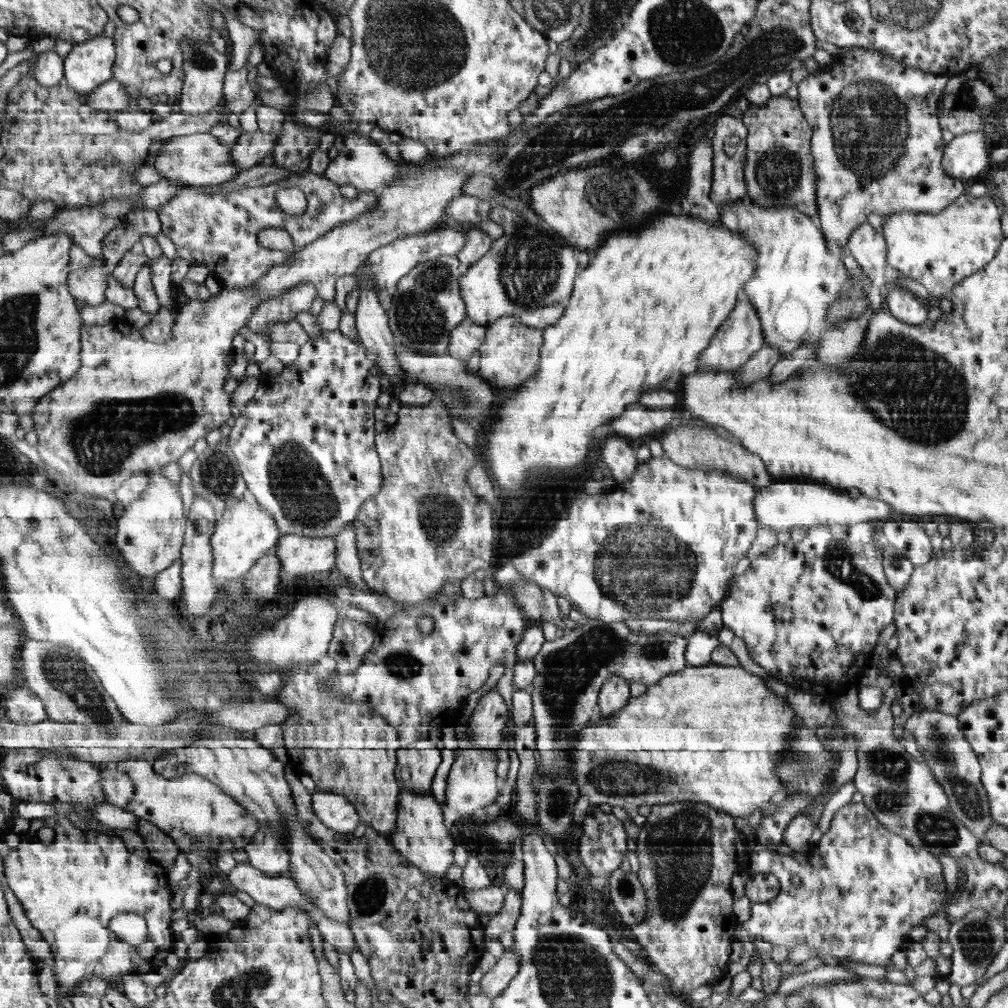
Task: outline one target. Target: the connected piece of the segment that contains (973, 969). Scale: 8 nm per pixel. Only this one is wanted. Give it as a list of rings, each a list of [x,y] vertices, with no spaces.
[[[973,908],[961,920],[951,922],[949,944],[953,948],[953,954],[949,958],[951,972],[947,976],[947,982],[957,984],[961,988],[961,986],[969,986],[969,984],[975,984],[977,980],[981,980],[1005,942],[1007,942],[1005,928],[1003,928],[1001,920],[997,916],[993,916],[993,912],[987,912],[985,908]]]

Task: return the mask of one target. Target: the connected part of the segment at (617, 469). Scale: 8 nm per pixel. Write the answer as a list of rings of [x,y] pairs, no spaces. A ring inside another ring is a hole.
[[[619,436],[607,438],[607,442],[601,446],[601,460],[611,470],[611,476],[617,484],[629,482],[629,478],[637,470],[635,450],[631,450],[625,438]]]

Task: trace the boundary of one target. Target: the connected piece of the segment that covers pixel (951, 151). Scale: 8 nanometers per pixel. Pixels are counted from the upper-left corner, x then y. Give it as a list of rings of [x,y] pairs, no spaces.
[[[969,132],[949,142],[945,148],[945,158],[941,160],[941,168],[953,180],[977,180],[981,170],[989,166],[987,154],[989,150],[985,150],[983,134]]]

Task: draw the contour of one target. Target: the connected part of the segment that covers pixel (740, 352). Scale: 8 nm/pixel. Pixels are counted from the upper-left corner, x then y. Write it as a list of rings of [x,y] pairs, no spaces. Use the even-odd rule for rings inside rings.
[[[747,296],[741,298],[741,304],[737,304],[737,310],[725,320],[725,326],[713,336],[713,342],[705,352],[699,356],[699,366],[703,368],[715,368],[715,370],[739,370],[743,364],[751,360],[755,352],[765,348],[767,338],[761,332],[761,320],[753,308],[753,302],[749,302]]]

